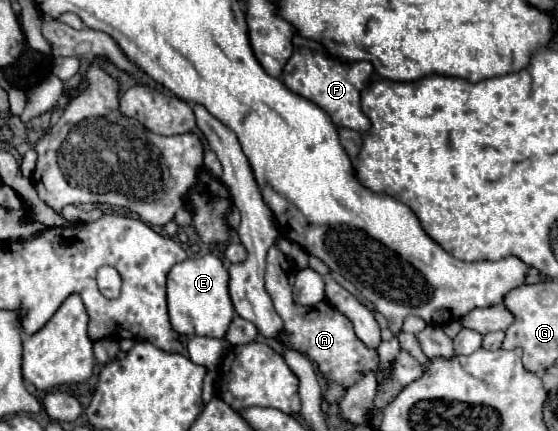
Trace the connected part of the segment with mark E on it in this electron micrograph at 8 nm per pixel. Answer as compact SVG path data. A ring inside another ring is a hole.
M205 254L189 258L173 266L167 276L169 320L177 334L209 334L211 338L225 338L235 316L229 296L229 272L219 256Z

